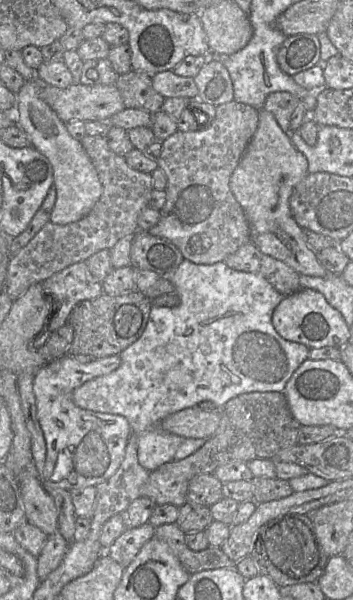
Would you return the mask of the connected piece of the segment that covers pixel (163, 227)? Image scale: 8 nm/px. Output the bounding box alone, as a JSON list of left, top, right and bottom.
[148,101,259,264]

